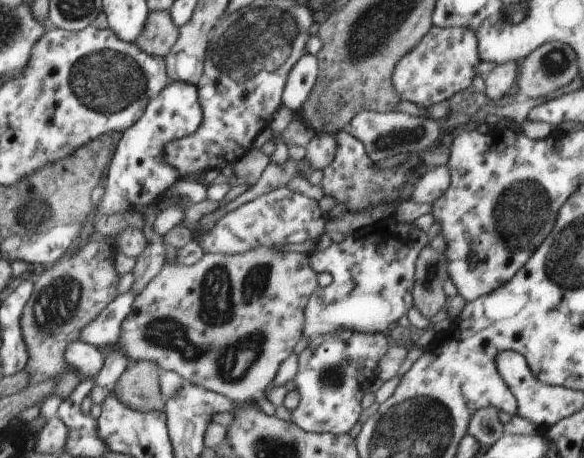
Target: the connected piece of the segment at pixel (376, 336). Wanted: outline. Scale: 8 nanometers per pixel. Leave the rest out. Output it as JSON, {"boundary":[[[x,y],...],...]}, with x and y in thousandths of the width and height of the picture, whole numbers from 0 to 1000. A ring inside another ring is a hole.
{"boundary":[[[570,725],[548,731],[533,742],[527,758],[510,775],[510,812],[503,823],[507,852],[514,858],[512,884],[500,897],[498,919],[524,943],[568,945],[582,952],[611,924],[618,871],[644,828],[644,801],[671,745],[656,727]]]}

